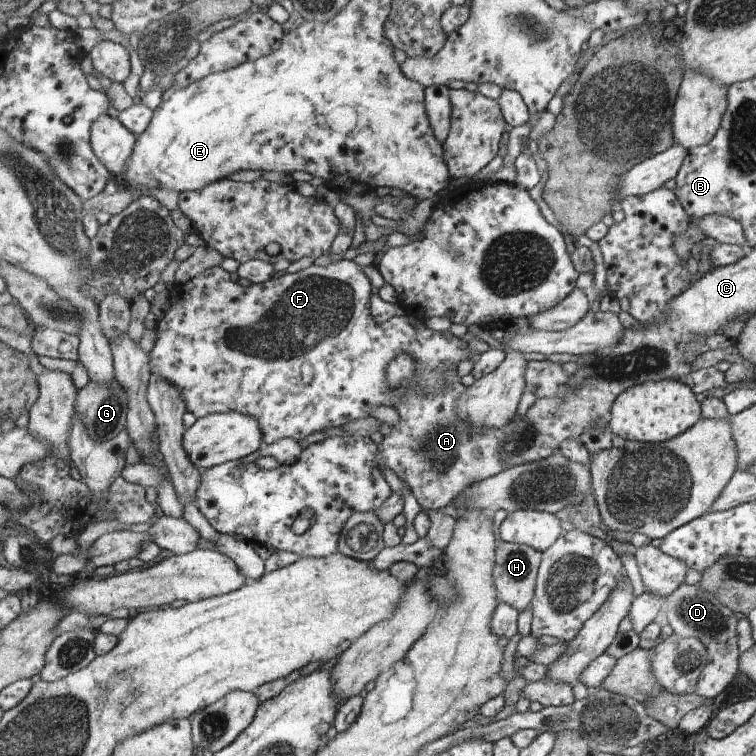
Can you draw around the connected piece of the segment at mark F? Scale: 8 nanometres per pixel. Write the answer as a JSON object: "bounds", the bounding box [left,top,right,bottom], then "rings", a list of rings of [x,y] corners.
{"bounds":[149,260,479,445],"rings":[[[341,260],[333,262],[326,267],[310,266],[294,274],[286,274],[280,278],[273,278],[265,283],[251,284],[243,286],[241,282],[233,282],[231,274],[220,266],[206,269],[201,274],[195,276],[177,288],[173,296],[177,297],[177,302],[173,302],[169,313],[157,323],[158,342],[155,348],[149,353],[150,366],[152,373],[169,380],[182,394],[188,411],[193,412],[197,419],[216,413],[237,412],[257,418],[264,432],[264,443],[271,445],[285,438],[293,438],[295,441],[308,438],[311,434],[316,434],[327,428],[342,427],[350,420],[368,416],[369,410],[373,406],[380,404],[386,406],[395,406],[404,395],[406,389],[391,389],[386,380],[386,369],[388,365],[398,356],[399,353],[408,353],[414,357],[418,363],[418,372],[416,375],[420,380],[419,386],[428,393],[434,393],[439,389],[450,387],[450,383],[444,378],[444,372],[449,365],[457,365],[463,358],[477,360],[479,354],[471,354],[467,350],[467,343],[461,342],[459,338],[452,336],[445,338],[443,334],[429,330],[421,325],[418,330],[411,328],[407,324],[407,332],[401,332],[399,342],[395,338],[387,338],[387,332],[383,326],[378,326],[371,316],[371,282],[369,278],[361,272],[361,268],[355,262]]]}

